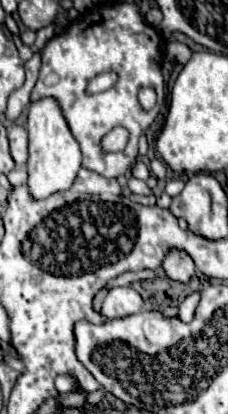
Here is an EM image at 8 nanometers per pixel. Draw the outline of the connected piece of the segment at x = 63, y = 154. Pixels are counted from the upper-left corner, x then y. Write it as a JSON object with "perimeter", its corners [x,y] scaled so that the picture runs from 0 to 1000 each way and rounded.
{"perimeter":[[[180,239],[162,249],[127,254],[127,292],[118,292],[118,316],[127,316],[127,389],[118,389],[118,418],[127,418],[127,466],[154,486],[206,481],[232,466],[294,461],[329,428],[338,413],[355,408],[355,360],[320,326],[303,321],[303,307],[285,287],[268,283],[268,263],[250,244],[232,239]]]}

